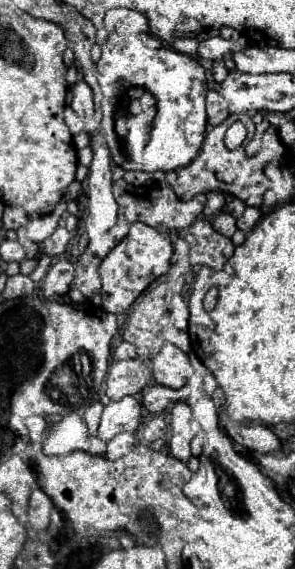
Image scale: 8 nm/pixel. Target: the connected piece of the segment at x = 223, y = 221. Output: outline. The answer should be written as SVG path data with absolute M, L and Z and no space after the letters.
M222 210L222 212L218 212L218 214L214 216L212 226L214 226L220 234L224 234L224 236L232 236L232 234L236 232L236 220L234 220L226 210Z

